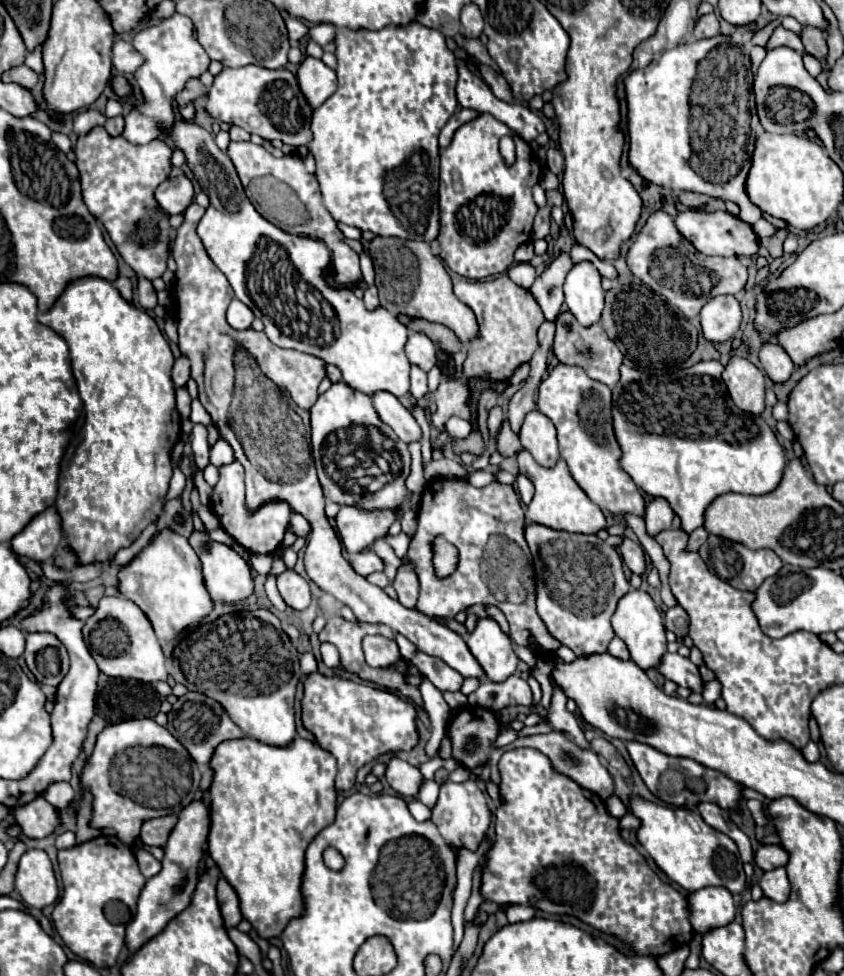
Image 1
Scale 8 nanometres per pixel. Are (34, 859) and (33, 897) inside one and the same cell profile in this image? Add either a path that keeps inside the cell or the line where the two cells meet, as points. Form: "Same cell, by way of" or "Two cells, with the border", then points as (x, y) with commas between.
Same cell, by way of (41, 879)

